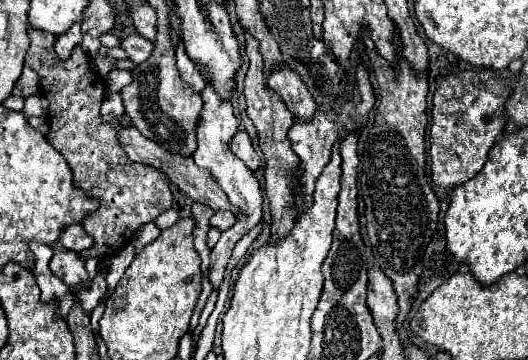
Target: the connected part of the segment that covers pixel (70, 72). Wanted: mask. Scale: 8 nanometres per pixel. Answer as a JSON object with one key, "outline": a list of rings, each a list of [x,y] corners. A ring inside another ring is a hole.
{"outline":[[[30,28],[28,38],[30,48],[26,52],[26,64],[38,72],[42,94],[50,102],[50,132],[46,138],[70,164],[76,188],[82,188],[100,202],[100,208],[88,214],[82,222],[84,230],[94,238],[94,246],[82,254],[82,260],[88,260],[92,256],[112,256],[116,250],[130,242],[140,226],[154,222],[158,214],[170,210],[170,184],[160,170],[148,164],[132,162],[126,156],[118,140],[120,124],[132,124],[126,114],[114,124],[102,120],[100,104],[104,98],[104,82],[94,72],[90,56],[84,54],[82,46],[76,46],[70,60],[62,62],[54,52],[56,36]]]}

